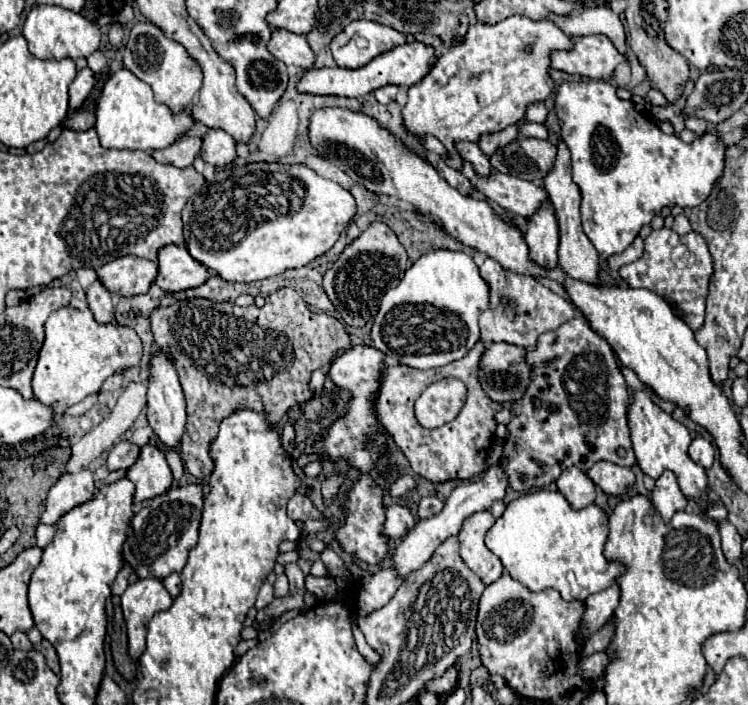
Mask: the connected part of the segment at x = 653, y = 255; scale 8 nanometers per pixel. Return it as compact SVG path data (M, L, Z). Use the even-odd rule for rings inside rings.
M661 228L661 230L653 230L647 238L645 238L645 254L623 266L619 270L621 278L631 286L631 288L647 288L659 296L663 296L665 300L675 302L675 306L679 310L683 310L685 314L685 322L687 326L691 326L693 330L699 330L703 326L703 314L705 314L705 298L707 298L707 286L709 286L709 276L713 272L713 264L711 264L711 254L709 248L703 240L703 236L699 236L697 232L689 232L687 236L679 236L669 228ZM675 246L687 246L693 254L695 254L695 264L687 266L687 268L679 268L671 262L671 252Z

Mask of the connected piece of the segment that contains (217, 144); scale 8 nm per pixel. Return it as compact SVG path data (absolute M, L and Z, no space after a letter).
M211 128L203 136L203 146L199 156L211 166L227 166L237 158L235 140L225 130Z

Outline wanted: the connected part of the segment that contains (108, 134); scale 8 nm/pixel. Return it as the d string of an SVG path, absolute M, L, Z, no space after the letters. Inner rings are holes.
M125 68L115 72L105 82L101 96L97 100L95 116L97 116L95 130L99 134L99 142L103 148L109 150L143 150L143 152L161 150L167 148L171 142L175 142L181 134L189 132L189 128L195 122L185 112L173 116L165 104L153 100L151 88Z

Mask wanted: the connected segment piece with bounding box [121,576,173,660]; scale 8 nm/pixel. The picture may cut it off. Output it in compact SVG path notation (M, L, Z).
M153 576L129 584L129 588L123 592L121 608L129 634L129 654L133 660L137 660L145 650L147 624L153 614L167 610L171 604L173 598L165 590L163 582Z

